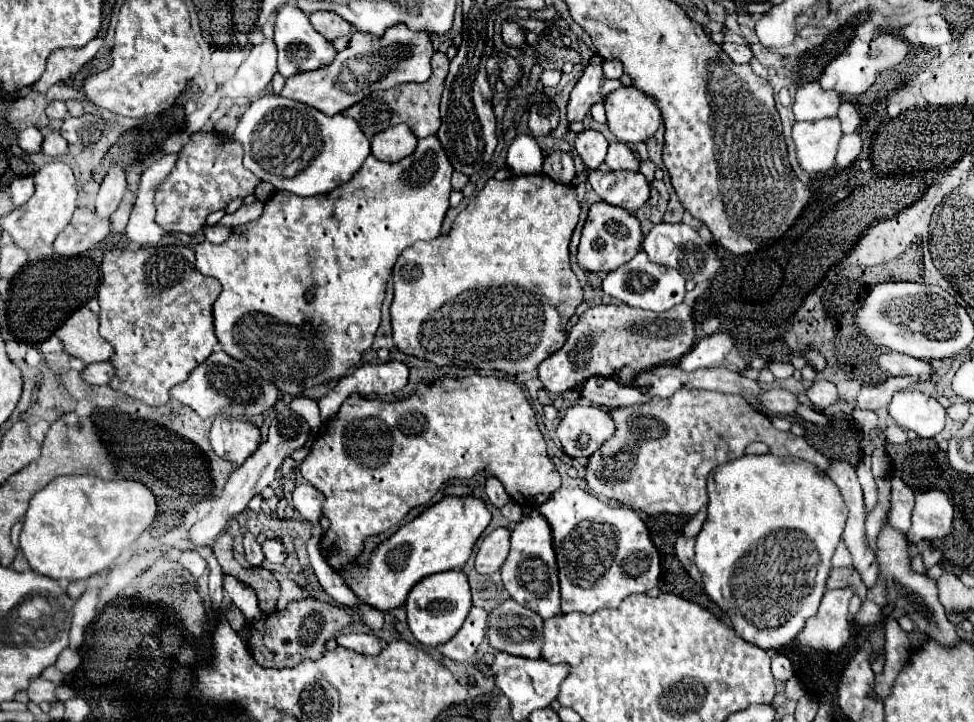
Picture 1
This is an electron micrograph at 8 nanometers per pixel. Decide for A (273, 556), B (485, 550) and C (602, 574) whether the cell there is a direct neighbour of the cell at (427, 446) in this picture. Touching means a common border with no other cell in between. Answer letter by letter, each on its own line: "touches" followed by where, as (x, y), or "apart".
A: apart
B: apart
C: touches (549, 497)

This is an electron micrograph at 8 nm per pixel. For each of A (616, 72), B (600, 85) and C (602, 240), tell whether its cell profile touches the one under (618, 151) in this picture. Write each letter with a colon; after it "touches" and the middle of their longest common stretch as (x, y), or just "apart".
A: apart
B: apart
C: apart

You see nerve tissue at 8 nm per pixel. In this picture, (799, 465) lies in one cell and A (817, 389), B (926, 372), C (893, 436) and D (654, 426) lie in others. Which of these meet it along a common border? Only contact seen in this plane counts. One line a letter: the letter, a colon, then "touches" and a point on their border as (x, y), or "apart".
A: apart
B: apart
C: apart
D: touches (711, 470)

